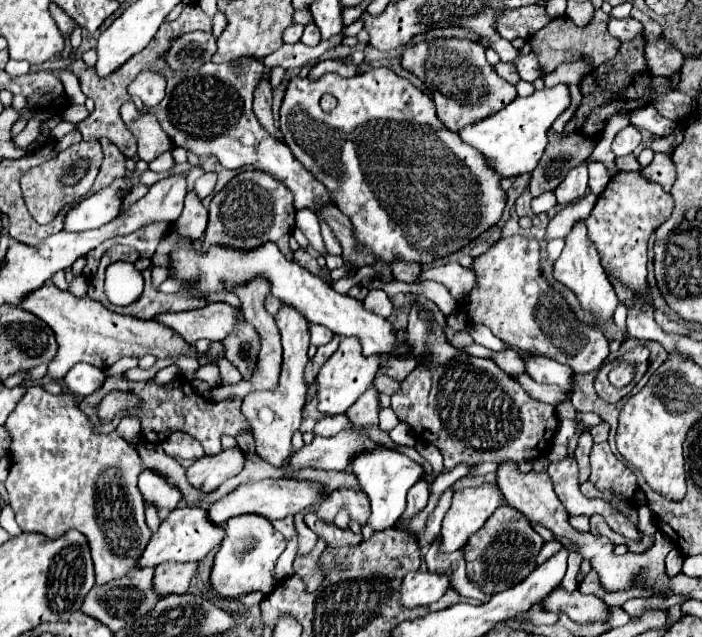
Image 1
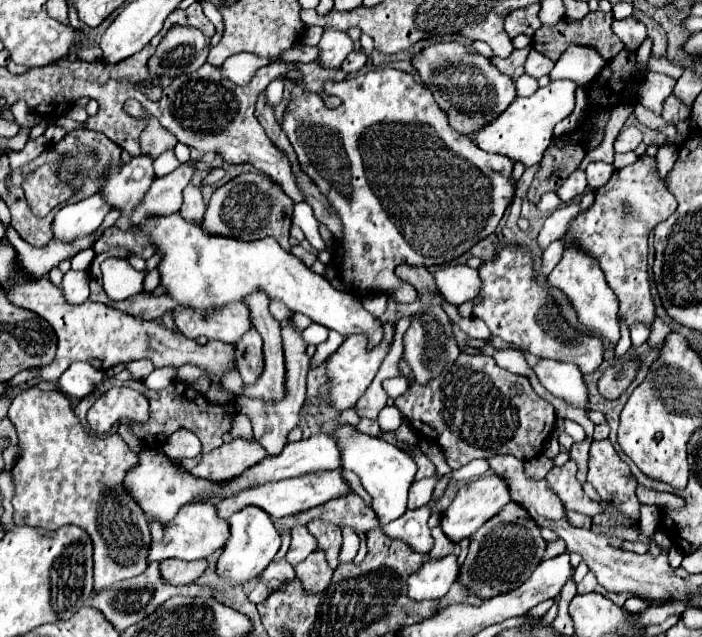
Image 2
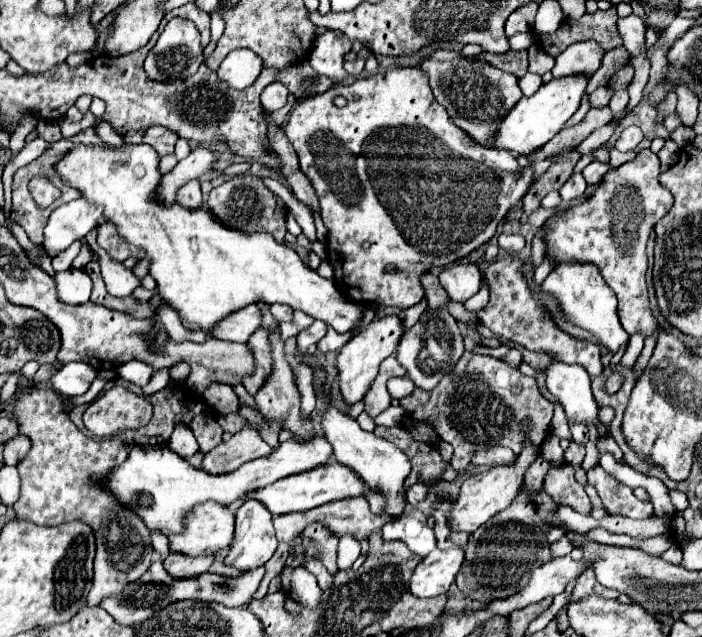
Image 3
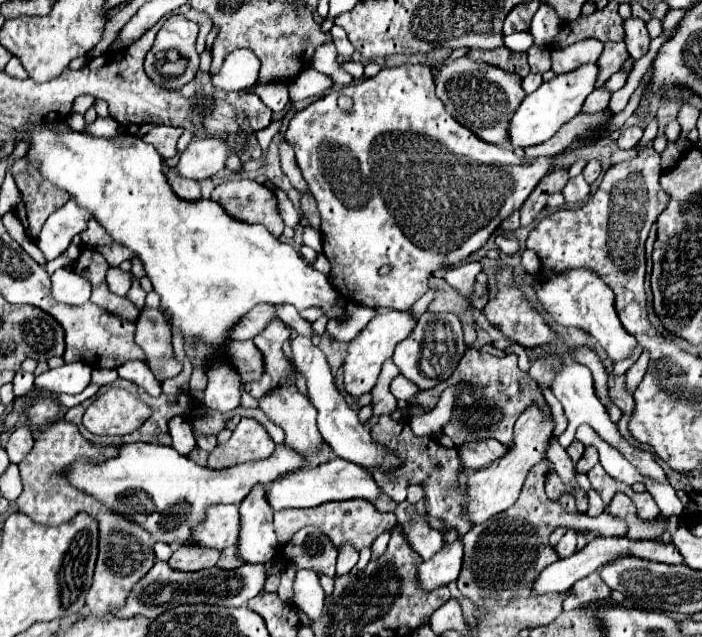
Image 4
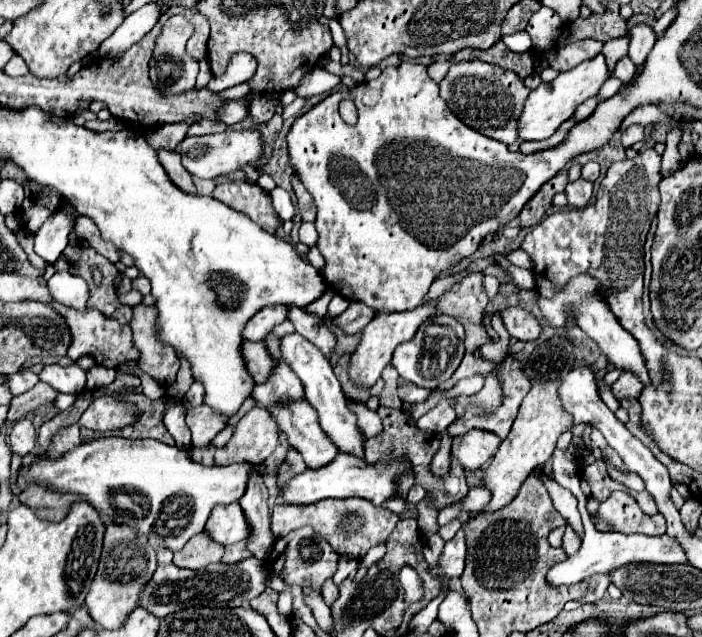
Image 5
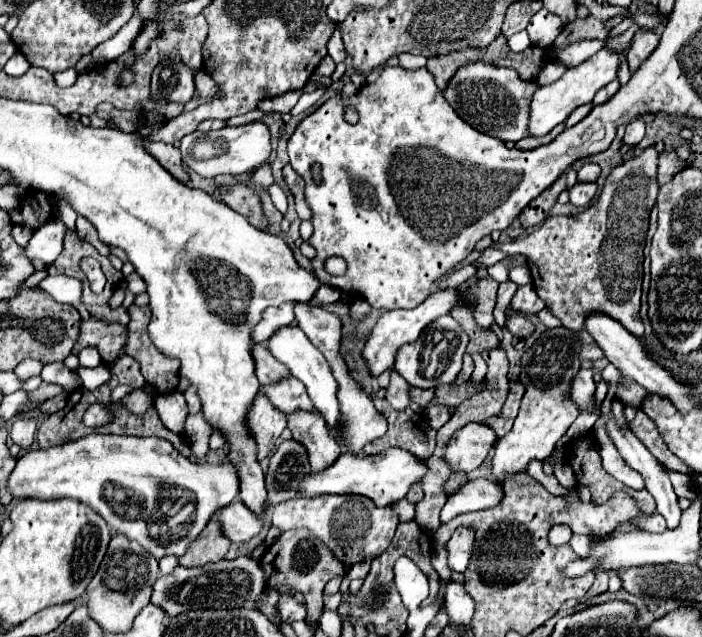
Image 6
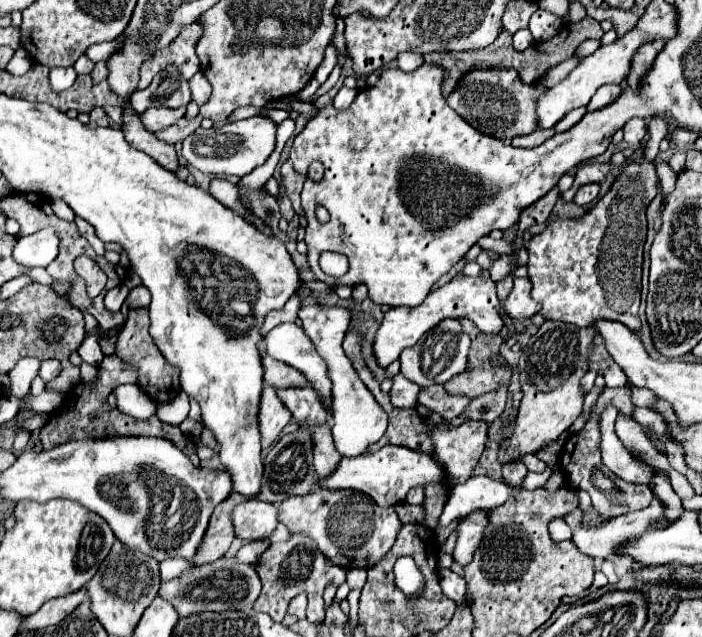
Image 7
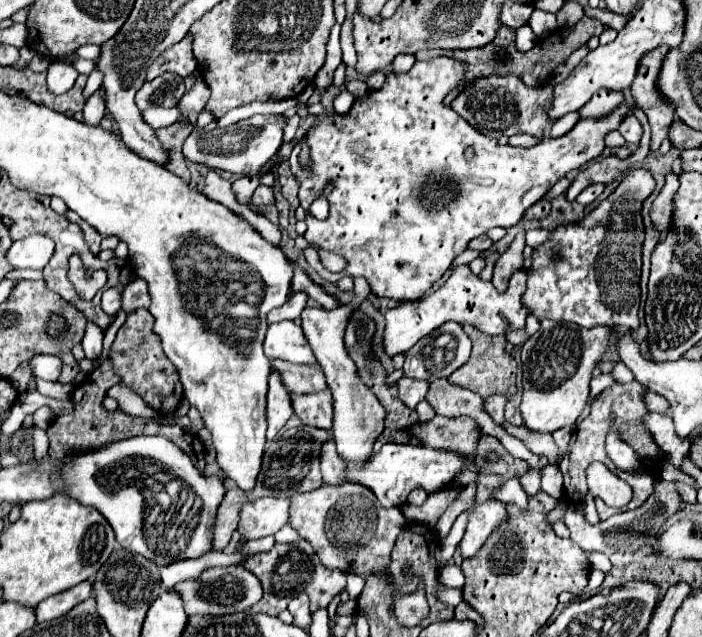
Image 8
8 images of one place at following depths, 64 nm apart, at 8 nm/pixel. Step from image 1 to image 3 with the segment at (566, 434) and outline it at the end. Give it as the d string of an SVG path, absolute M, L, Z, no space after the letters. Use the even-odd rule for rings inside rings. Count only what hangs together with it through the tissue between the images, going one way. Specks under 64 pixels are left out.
M572 424L570 432L572 432L572 440L574 442L578 442L578 444L586 444L588 442L588 428L586 428L586 424Z

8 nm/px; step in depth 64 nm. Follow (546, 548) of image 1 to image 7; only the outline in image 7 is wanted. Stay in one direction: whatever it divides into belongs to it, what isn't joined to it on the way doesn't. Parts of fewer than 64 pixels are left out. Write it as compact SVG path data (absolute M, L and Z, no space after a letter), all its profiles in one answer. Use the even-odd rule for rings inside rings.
M654 498L648 508L638 510L638 512L630 512L630 514L624 514L624 516L610 518L608 522L604 522L600 526L586 526L582 522L582 512L580 510L570 512L564 520L570 526L572 542L580 548L580 552L584 552L584 554L588 554L596 560L604 560L610 554L616 554L616 544L620 544L620 540L628 540L628 536L642 536L644 532L652 530L652 524L656 524L656 520L660 520L660 518L664 518L664 504L660 504L660 500Z

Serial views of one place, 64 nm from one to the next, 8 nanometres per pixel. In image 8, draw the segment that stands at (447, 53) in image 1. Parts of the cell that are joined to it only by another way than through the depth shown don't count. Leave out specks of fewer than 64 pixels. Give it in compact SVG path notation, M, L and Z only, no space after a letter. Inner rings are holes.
M488 76L478 78L462 90L462 94L452 102L456 110L472 128L484 136L500 138L510 134L530 134L538 140L544 140L546 130L552 126L548 120L548 104L552 104L552 86L528 88L518 76Z

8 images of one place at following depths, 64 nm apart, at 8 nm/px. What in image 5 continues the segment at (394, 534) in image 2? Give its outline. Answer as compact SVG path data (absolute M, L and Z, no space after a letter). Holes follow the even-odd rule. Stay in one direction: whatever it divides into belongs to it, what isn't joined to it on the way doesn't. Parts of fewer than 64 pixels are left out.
M434 534L434 536L426 536L424 556L426 556L426 562L428 562L432 568L438 568L438 560L440 560L442 548L444 548L444 540L442 540L438 534ZM378 544L378 546L372 547L368 553L361 559L359 564L362 564L367 569L374 564L374 562L378 562L386 553L386 545Z

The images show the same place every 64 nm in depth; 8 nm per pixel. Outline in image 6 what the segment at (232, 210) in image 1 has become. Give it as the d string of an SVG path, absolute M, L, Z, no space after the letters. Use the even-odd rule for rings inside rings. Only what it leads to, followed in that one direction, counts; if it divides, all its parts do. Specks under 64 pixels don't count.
M246 184L228 186L228 190L222 192L222 200L230 208L234 208L242 216L246 216L256 228L260 228L260 230L268 228L268 220L264 218L262 210L260 210L260 198L252 186L246 186Z

